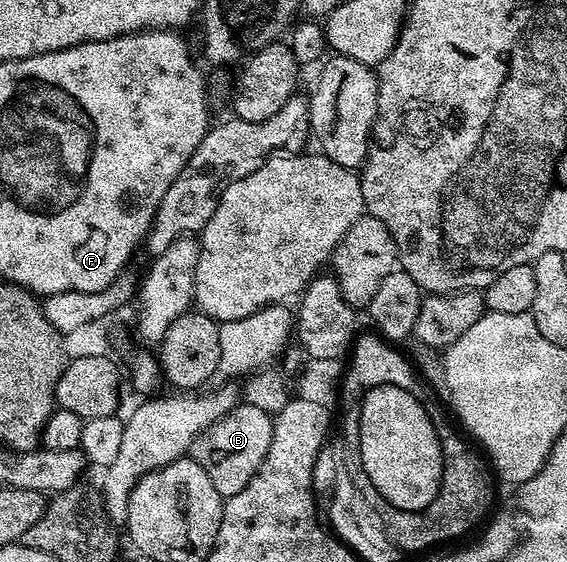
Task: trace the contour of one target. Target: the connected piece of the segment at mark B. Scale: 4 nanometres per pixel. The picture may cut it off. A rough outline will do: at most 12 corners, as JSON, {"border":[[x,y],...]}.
{"border":[[238,403],[188,455],[222,498],[263,466],[274,417]]}

